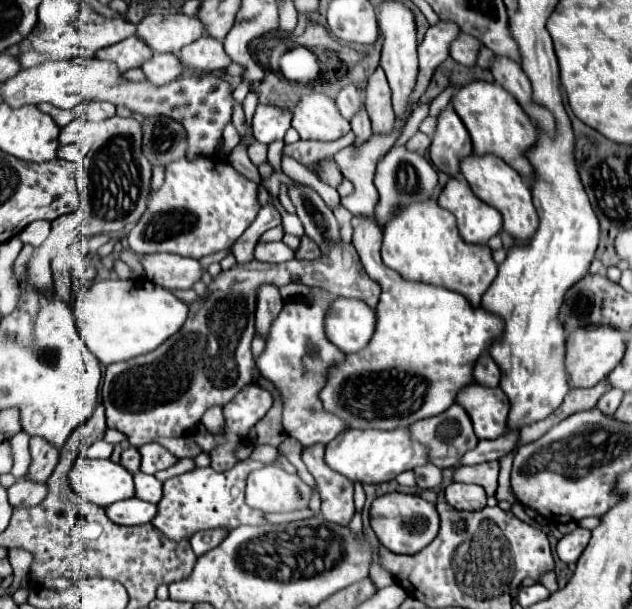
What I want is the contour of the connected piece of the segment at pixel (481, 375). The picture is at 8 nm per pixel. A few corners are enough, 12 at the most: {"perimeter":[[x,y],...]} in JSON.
{"perimeter":[[489,355],[475,363],[475,381],[499,387],[501,371]]}

